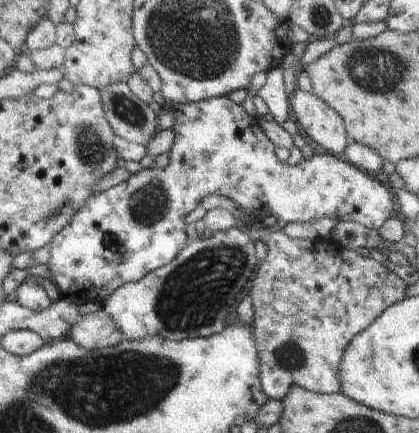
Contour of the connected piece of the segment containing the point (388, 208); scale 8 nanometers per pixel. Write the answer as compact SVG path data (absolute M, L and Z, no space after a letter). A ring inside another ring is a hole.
M228 95L190 104L159 101L162 109L172 112L174 116L171 129L176 138L172 150L168 152L169 164L163 169L142 169L106 191L92 194L86 206L51 242L46 264L52 276L51 282L61 297L72 300L78 306L88 302L100 304L121 286L142 280L149 272L170 264L190 242L186 216L198 208L206 196L220 194L234 200L248 214L258 215L259 218L272 214L286 223L308 222L327 216L335 221L354 220L366 228L379 231L387 220L394 217L396 200L392 190L376 178L368 178L366 172L352 163L348 164L333 154L312 155L295 166L276 158L276 145L266 136L260 123Z

